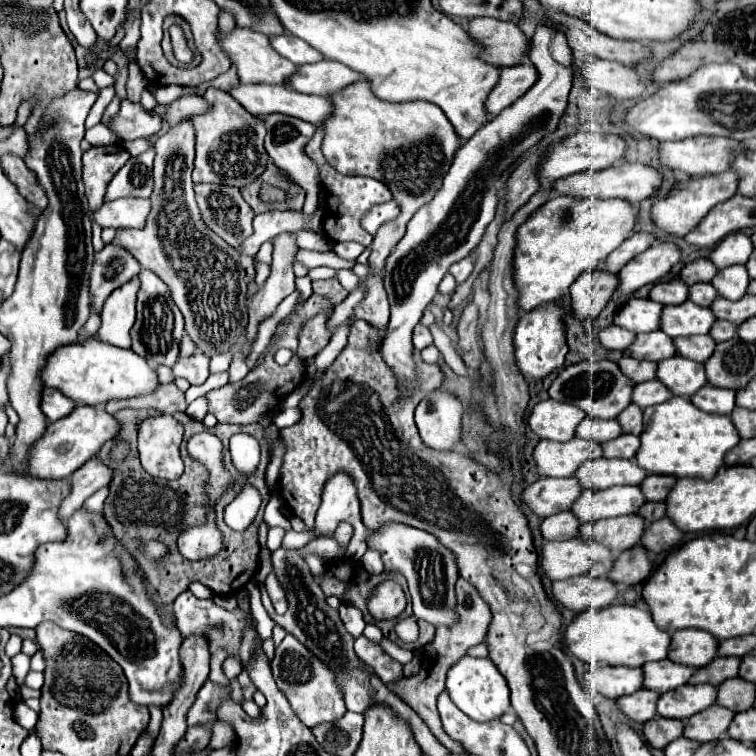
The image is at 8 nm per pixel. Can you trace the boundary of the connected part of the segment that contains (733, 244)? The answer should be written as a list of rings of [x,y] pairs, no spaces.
[[[736,232],[736,234],[730,234],[724,240],[720,240],[708,258],[716,268],[728,268],[734,264],[746,264],[752,250],[754,250],[754,246],[752,246],[750,238],[742,232]]]

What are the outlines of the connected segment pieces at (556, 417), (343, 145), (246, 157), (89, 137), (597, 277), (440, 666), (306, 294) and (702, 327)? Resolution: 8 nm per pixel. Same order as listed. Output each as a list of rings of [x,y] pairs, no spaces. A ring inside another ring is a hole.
[[[544,400],[538,402],[528,418],[528,426],[534,434],[554,442],[566,442],[574,438],[576,426],[586,418],[578,406],[570,406],[566,402]]]
[[[356,82],[350,84],[348,88],[342,88],[340,94],[330,96],[334,102],[334,114],[322,124],[324,128],[324,142],[322,142],[322,152],[332,168],[336,168],[340,174],[348,176],[370,176],[380,182],[384,182],[394,200],[400,206],[400,214],[382,224],[378,232],[374,234],[374,242],[370,246],[372,254],[368,258],[370,266],[370,276],[362,280],[366,286],[364,298],[358,302],[354,308],[354,314],[350,316],[348,322],[344,322],[330,338],[328,346],[316,354],[316,372],[314,376],[304,383],[298,392],[288,395],[283,400],[283,407],[297,407],[300,400],[307,394],[310,386],[319,379],[326,366],[330,366],[340,350],[344,348],[344,340],[348,338],[350,326],[356,320],[366,320],[372,326],[384,328],[390,318],[388,310],[388,298],[386,290],[382,286],[382,268],[384,260],[392,252],[392,248],[398,244],[398,240],[404,236],[406,222],[414,216],[414,212],[428,204],[434,194],[442,186],[442,178],[448,174],[450,162],[454,160],[456,150],[460,148],[462,140],[458,138],[454,126],[446,118],[446,114],[428,102],[404,102],[404,104],[392,104],[386,100],[380,100],[374,96],[370,90],[368,82]]]
[[[210,86],[204,98],[212,104],[212,110],[192,118],[196,128],[196,160],[192,180],[244,188],[252,184],[268,166],[268,154],[264,150],[264,122],[256,120],[242,104],[218,88]]]
[[[102,123],[86,130],[84,139],[91,146],[107,146],[117,142],[116,135]]]
[[[596,268],[594,272],[584,272],[572,286],[572,312],[576,318],[596,318],[604,306],[610,302],[618,288],[618,274]]]
[[[458,578],[458,586],[456,586],[456,614],[458,614],[458,620],[452,626],[436,626],[434,640],[422,651],[422,655],[427,660],[422,660],[418,675],[410,679],[405,677],[398,681],[398,684],[392,686],[392,692],[398,694],[402,700],[406,700],[416,710],[416,714],[430,726],[432,734],[452,754],[468,754],[460,742],[454,742],[444,732],[442,722],[440,722],[440,714],[438,714],[438,708],[436,708],[438,696],[446,690],[446,672],[450,670],[450,666],[454,662],[458,662],[458,658],[462,658],[468,652],[468,648],[484,642],[484,636],[488,632],[488,624],[490,624],[490,618],[492,618],[490,608],[486,606],[486,602],[480,598],[480,594],[474,590],[474,586],[470,586],[464,578]]]
[[[308,276],[297,277],[295,280],[296,289],[300,292],[300,302],[307,300],[312,294],[312,284]]]
[[[686,300],[684,304],[678,306],[664,306],[660,330],[666,332],[670,338],[708,334],[714,320],[716,318],[710,312],[710,308],[700,308],[694,302]]]

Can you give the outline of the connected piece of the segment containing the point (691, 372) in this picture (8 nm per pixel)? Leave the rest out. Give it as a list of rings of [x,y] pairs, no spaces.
[[[678,354],[658,362],[656,378],[664,386],[668,386],[674,396],[684,396],[684,398],[690,398],[698,388],[706,384],[704,364]]]

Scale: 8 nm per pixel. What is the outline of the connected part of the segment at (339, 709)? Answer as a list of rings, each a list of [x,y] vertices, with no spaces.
[[[286,634],[282,644],[276,648],[276,656],[272,660],[272,674],[282,694],[286,694],[294,714],[306,726],[312,728],[322,722],[336,722],[344,716],[346,706],[342,702],[342,690],[338,690],[334,676],[330,674],[330,668],[318,662],[318,658],[310,656],[310,652],[292,634]]]

